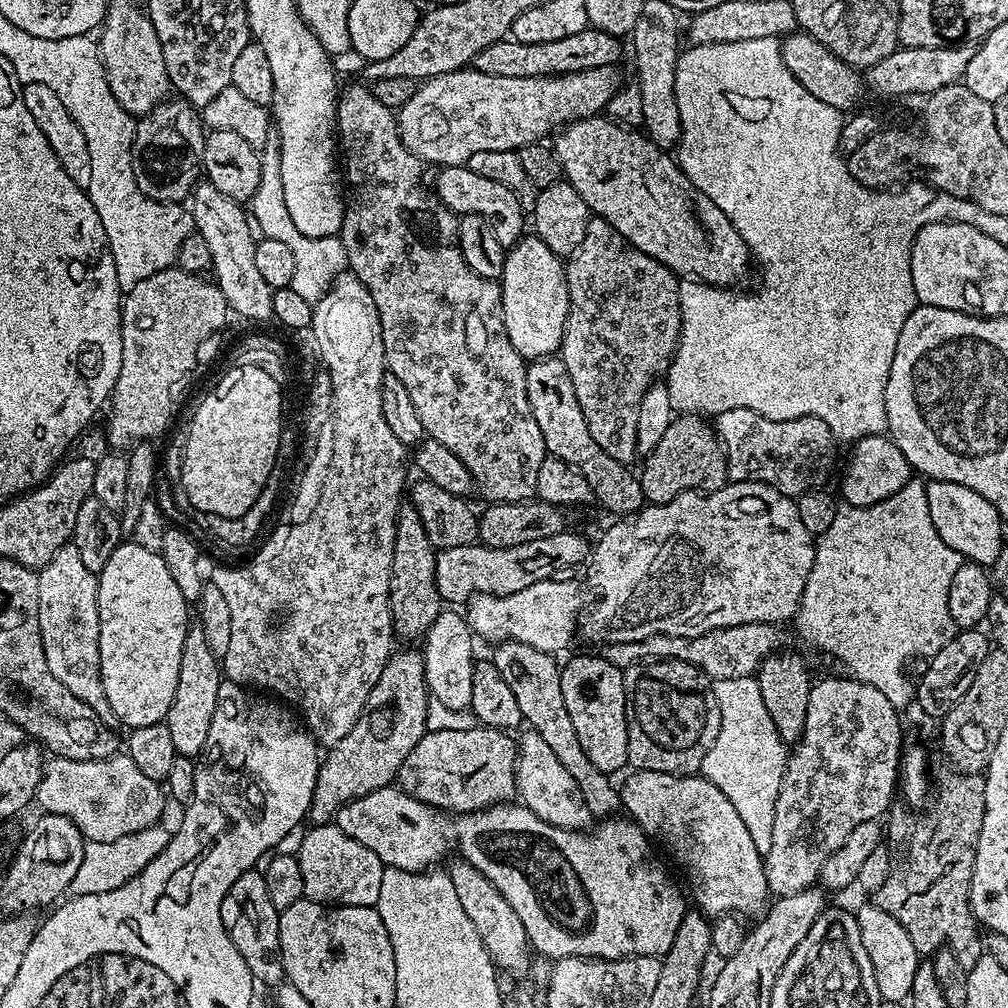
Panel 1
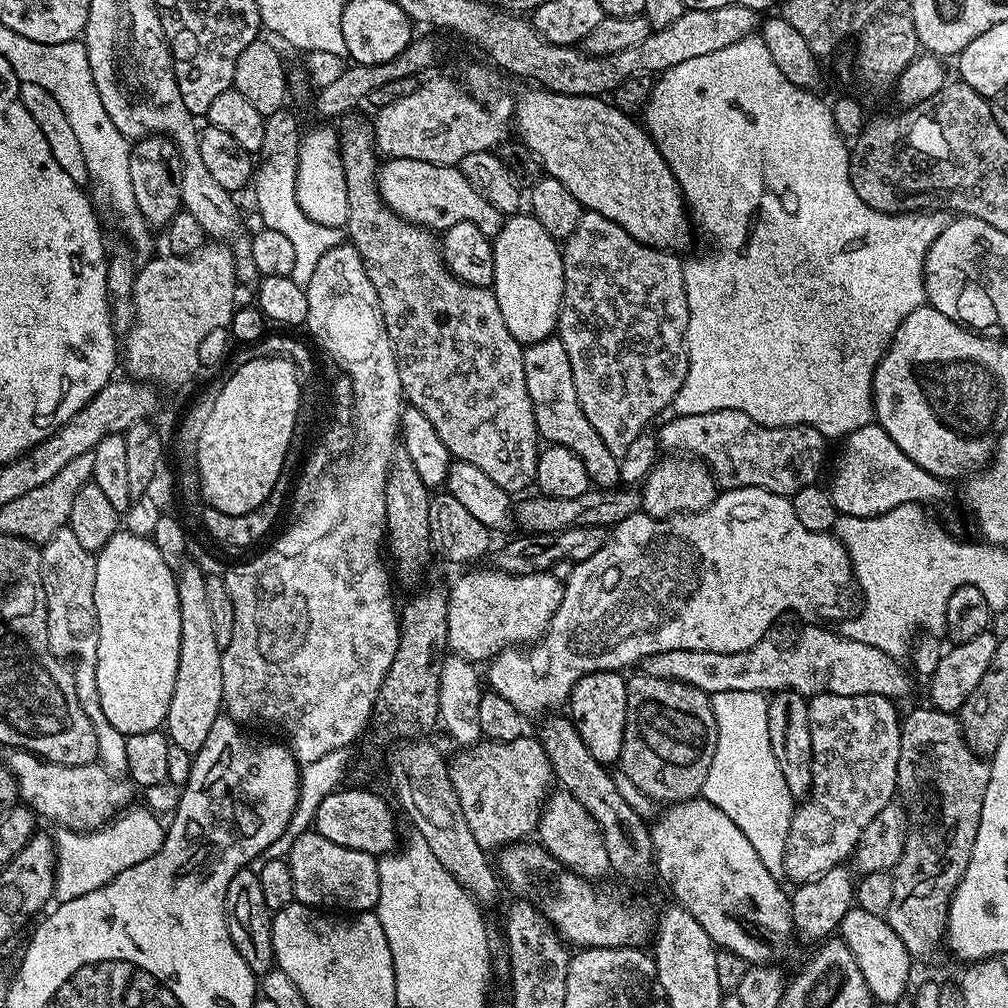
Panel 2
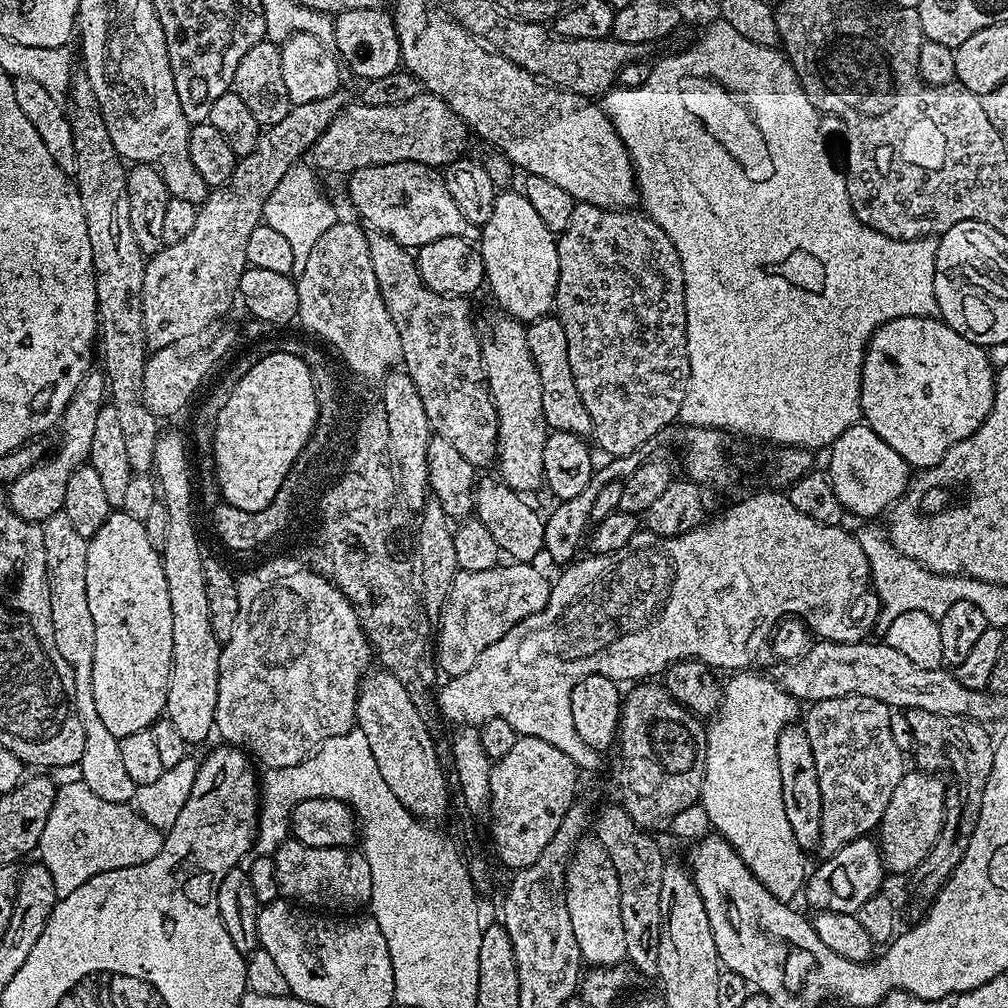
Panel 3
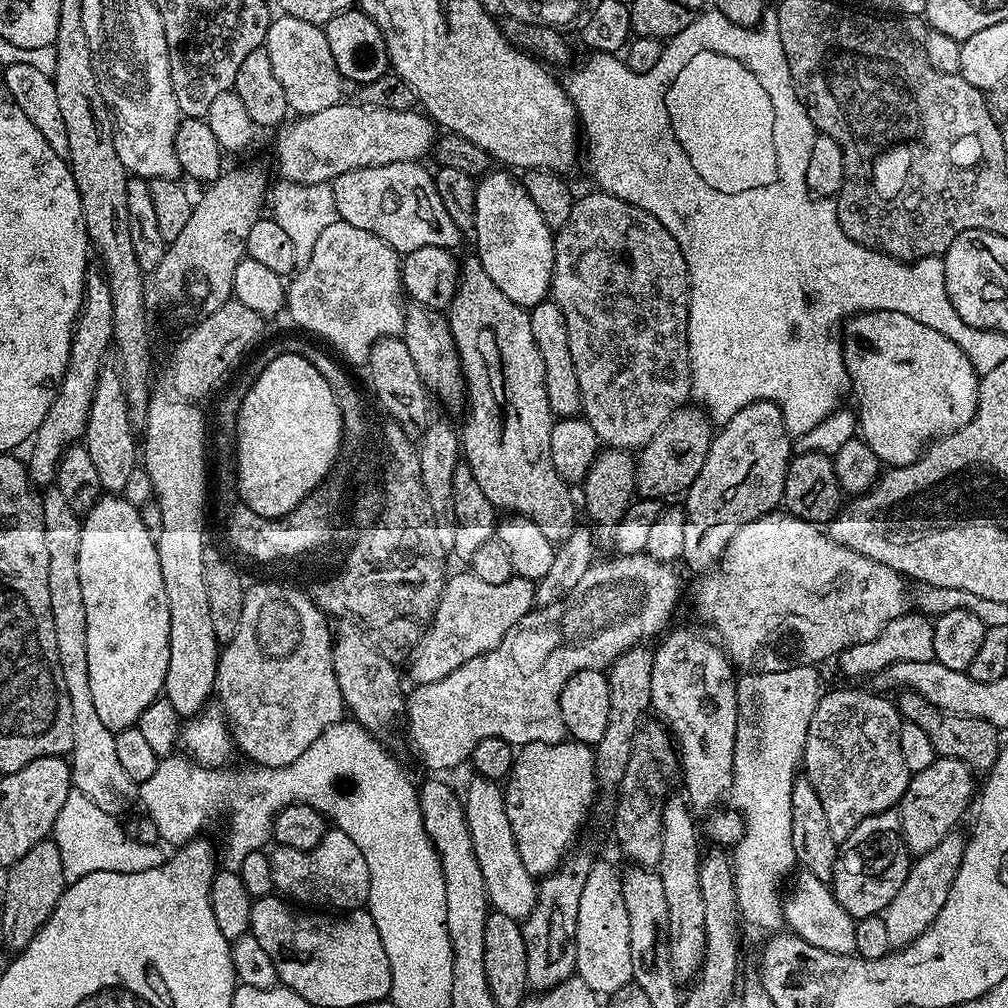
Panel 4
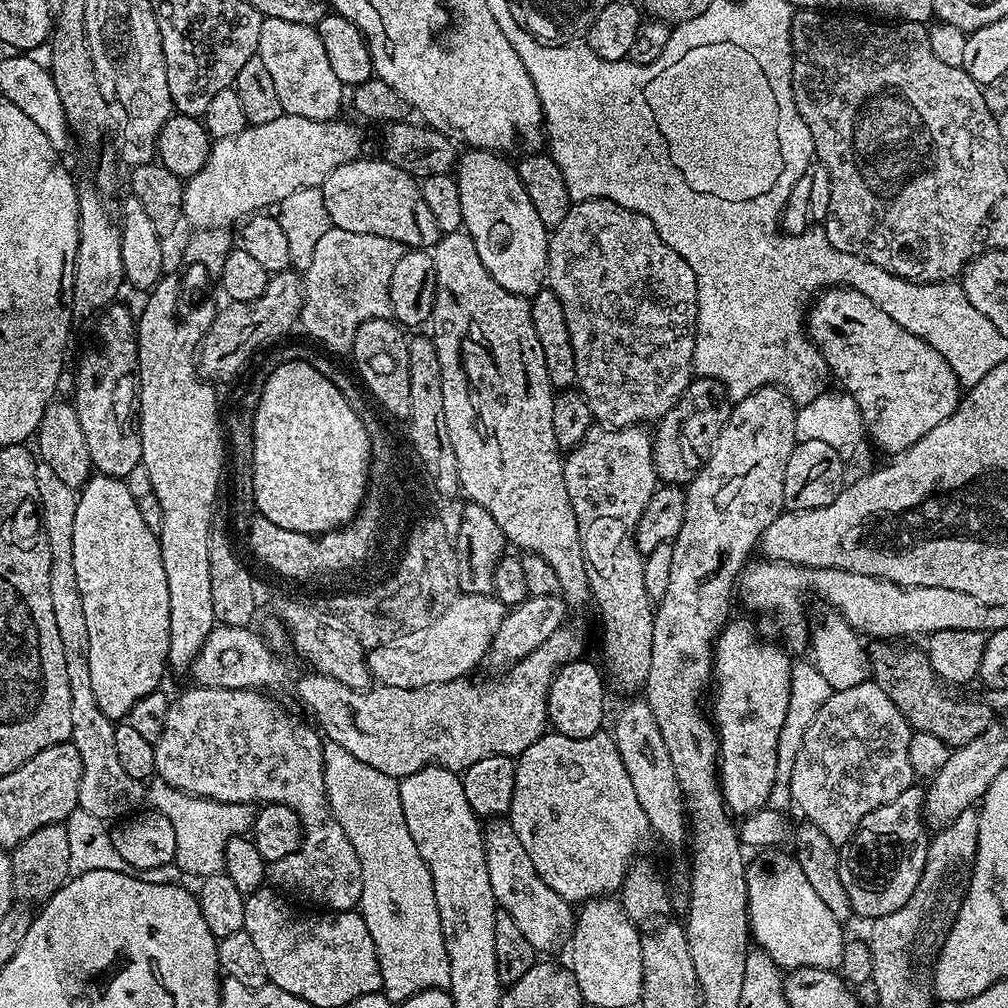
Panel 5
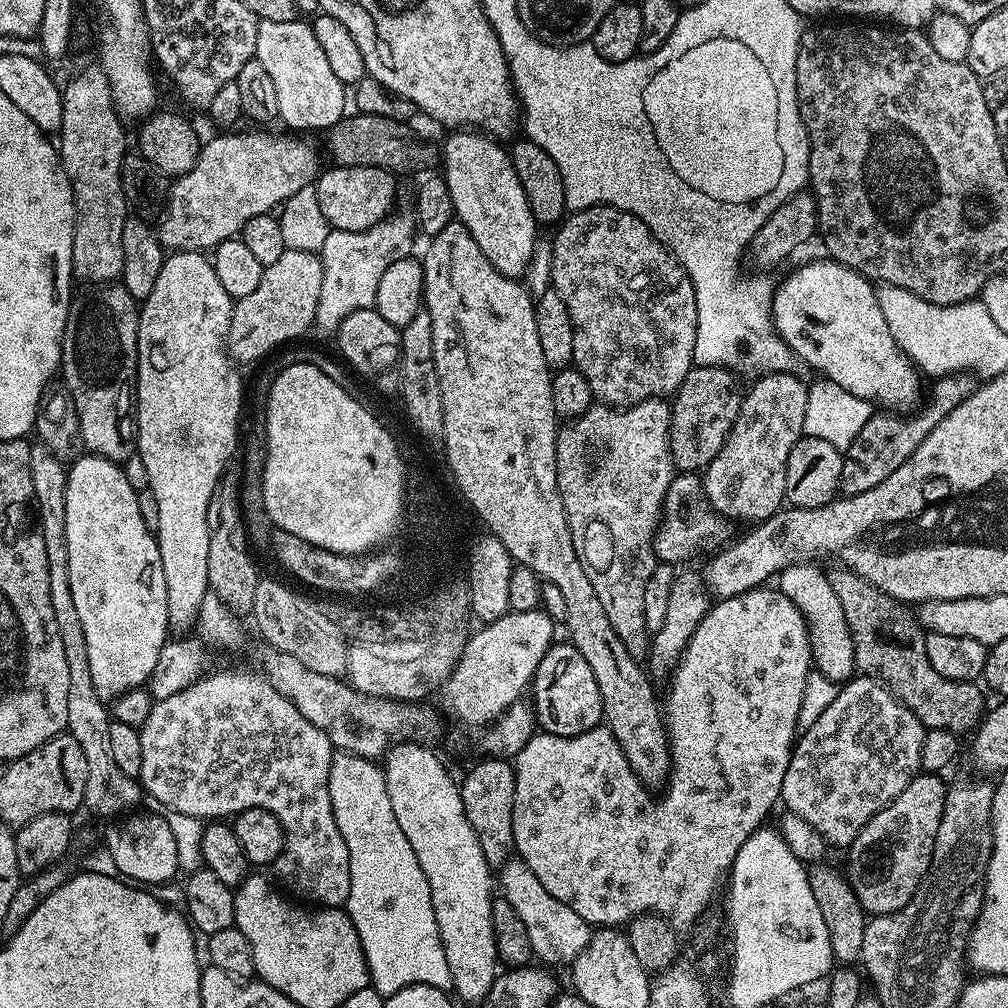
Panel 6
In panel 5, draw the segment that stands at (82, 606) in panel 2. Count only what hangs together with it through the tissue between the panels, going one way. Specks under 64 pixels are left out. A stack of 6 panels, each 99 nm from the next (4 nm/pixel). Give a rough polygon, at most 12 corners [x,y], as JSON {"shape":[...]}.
{"shape":[[36,466],[50,603],[70,681],[78,806],[116,822],[145,803],[122,770],[90,686],[90,634],[74,578],[78,492]]}

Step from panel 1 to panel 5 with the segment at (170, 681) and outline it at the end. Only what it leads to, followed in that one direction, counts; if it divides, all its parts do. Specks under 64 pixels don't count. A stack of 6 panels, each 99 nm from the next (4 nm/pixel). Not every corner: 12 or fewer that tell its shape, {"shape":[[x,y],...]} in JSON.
{"shape":[[123,479],[74,514],[90,686],[120,722],[161,687],[170,590]]}

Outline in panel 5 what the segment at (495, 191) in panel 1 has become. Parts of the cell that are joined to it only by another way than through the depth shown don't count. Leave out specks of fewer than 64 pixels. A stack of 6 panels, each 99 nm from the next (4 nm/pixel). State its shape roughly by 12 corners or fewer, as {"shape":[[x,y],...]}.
{"shape":[[389,160],[346,162],[320,193],[329,225],[408,250],[442,235],[420,180]]}

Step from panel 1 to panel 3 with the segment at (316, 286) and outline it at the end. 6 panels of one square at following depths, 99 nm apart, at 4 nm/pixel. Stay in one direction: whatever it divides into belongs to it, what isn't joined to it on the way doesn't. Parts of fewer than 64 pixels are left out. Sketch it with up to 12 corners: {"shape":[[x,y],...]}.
{"shape":[[311,163],[286,170],[263,223],[283,234],[300,273],[338,222]]}

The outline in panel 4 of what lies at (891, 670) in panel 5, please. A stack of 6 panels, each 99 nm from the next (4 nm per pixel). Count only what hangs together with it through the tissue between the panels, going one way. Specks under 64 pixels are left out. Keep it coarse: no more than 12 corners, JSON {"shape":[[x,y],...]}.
{"shape":[[899,693],[898,711],[953,756],[984,774],[1001,733],[990,722],[939,712],[926,698]]}

